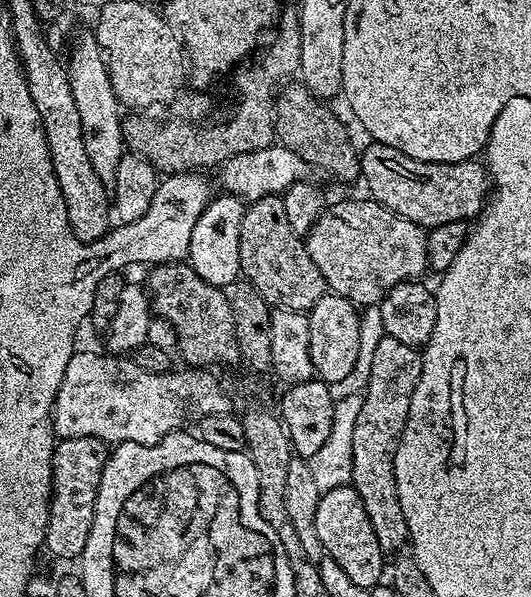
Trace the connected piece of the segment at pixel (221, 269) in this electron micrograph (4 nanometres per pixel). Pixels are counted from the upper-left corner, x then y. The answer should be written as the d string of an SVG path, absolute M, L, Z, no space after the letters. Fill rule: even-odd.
M221 193L209 200L199 221L195 221L187 262L195 269L195 273L199 273L199 277L203 277L203 281L222 289L232 288L238 282L241 275L239 265L241 222L245 216L245 209L246 204L236 195Z

